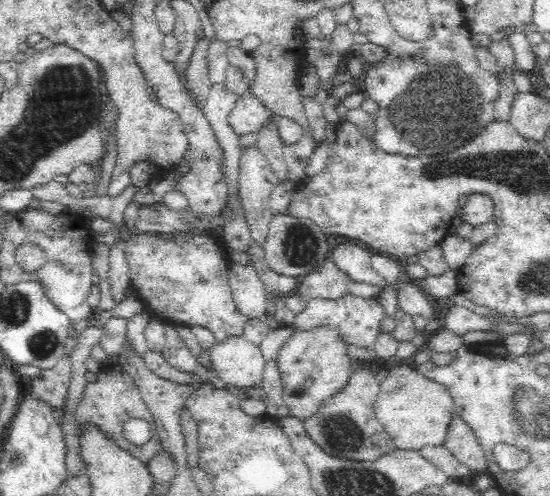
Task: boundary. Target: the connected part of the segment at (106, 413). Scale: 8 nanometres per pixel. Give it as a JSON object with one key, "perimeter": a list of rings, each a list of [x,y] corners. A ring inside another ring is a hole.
{"perimeter":[[[116,363],[113,368],[108,370],[102,370],[96,374],[97,379],[94,382],[87,382],[84,386],[84,396],[82,400],[78,402],[78,412],[76,412],[76,421],[78,425],[84,421],[95,422],[96,425],[100,425],[106,434],[110,435],[114,442],[120,446],[120,448],[128,451],[134,457],[138,457],[145,463],[148,462],[149,458],[161,448],[161,438],[157,433],[154,417],[148,410],[147,404],[141,397],[139,388],[133,380],[133,378],[121,367],[120,364]],[[131,418],[144,418],[152,426],[152,436],[146,444],[142,446],[136,446],[131,442],[128,442],[122,434],[122,426],[127,420]]]}

